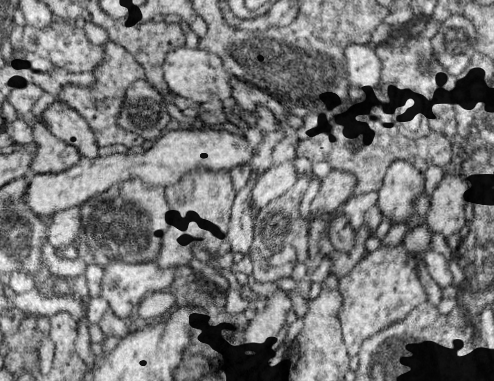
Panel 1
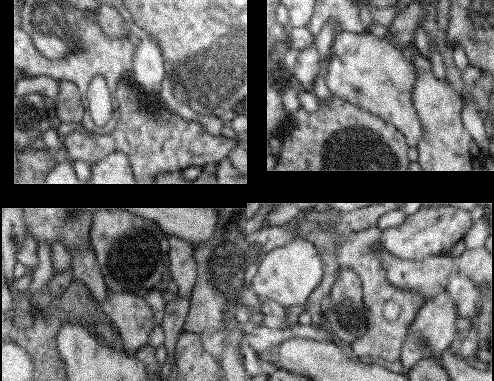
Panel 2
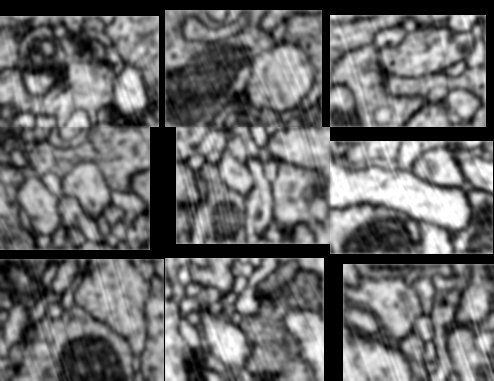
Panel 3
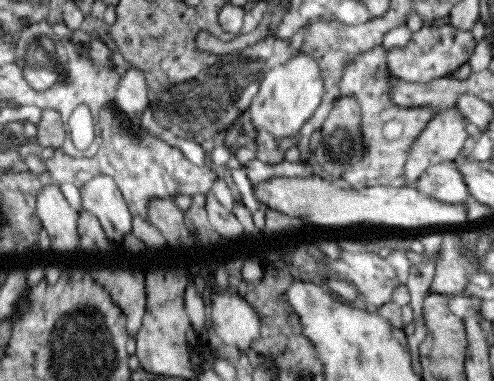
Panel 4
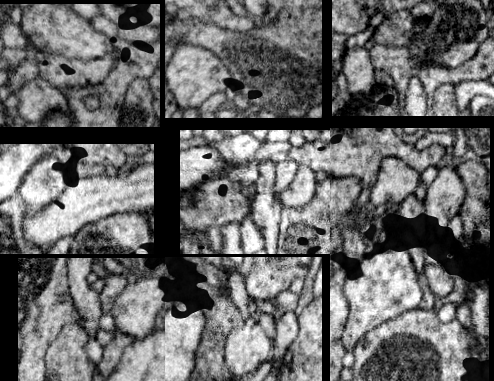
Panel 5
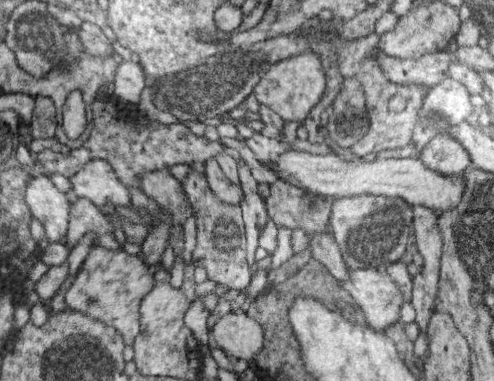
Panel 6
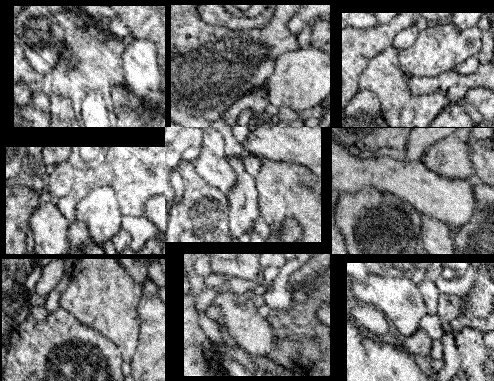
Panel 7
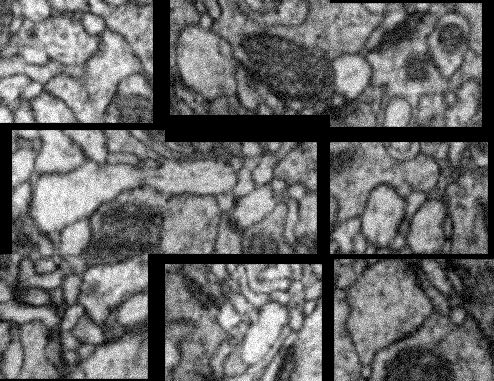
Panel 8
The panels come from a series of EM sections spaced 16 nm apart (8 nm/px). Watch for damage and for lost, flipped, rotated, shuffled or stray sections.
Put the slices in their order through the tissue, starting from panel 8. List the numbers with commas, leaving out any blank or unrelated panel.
8, 1, 7, 3, 4, 2, 6, 5

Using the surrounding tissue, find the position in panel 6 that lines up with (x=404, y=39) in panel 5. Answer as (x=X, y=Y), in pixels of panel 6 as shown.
(x=86, y=50)

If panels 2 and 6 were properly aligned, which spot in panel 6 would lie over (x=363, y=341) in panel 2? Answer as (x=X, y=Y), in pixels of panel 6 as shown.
(x=366, y=141)

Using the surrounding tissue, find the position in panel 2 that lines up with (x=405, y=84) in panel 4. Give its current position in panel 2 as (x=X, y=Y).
(x=401, y=262)

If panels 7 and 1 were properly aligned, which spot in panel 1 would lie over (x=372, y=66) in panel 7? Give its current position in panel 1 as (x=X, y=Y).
(x=131, y=59)

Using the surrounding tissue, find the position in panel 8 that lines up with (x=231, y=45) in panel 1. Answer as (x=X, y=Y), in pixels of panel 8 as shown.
(x=242, y=34)

